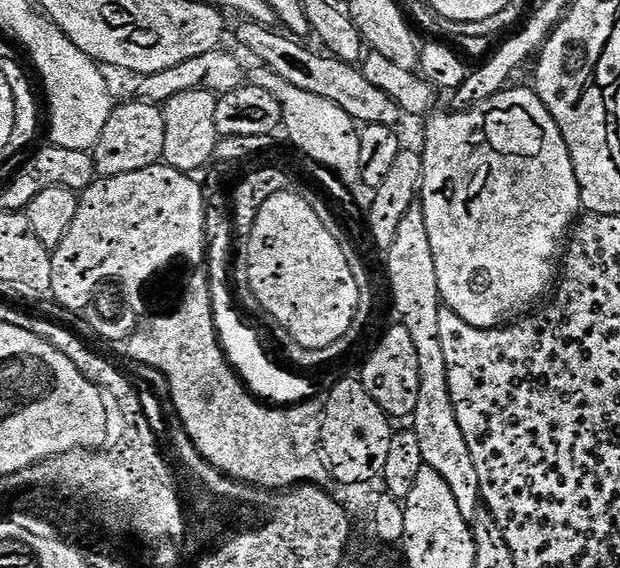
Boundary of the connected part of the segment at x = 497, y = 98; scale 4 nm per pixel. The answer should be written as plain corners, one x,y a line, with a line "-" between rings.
524,86
518,87
517,90
510,89
504,88
492,98
488,98
471,109
447,112
448,114
434,115
435,113
433,113
427,119
429,122
428,127
424,130
424,146
422,145
424,175
420,181
418,201
425,212
430,248
433,249
434,265
437,268
437,288
440,290
440,300
447,309
462,316
462,320
466,320
466,324
483,330
503,327
509,320
523,315
527,311
524,310
527,306
534,305
547,292
548,285
550,285
550,290
558,274
558,259
562,254
562,243
582,210
578,176
574,176
574,164
570,160
570,152
566,148
566,140
562,136
558,124
550,116
546,104
542,104
542,100
536,95
535,89
528,87
527,90

